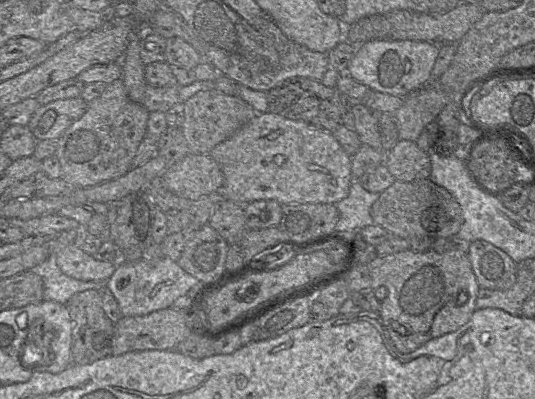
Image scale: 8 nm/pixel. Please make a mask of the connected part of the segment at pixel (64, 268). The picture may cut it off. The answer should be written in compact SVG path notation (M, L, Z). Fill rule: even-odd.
M70 244L60 249L56 254L56 261L59 269L66 276L80 280L105 283L115 272L117 264L111 262L102 262L96 260L93 256L85 253L79 244Z

